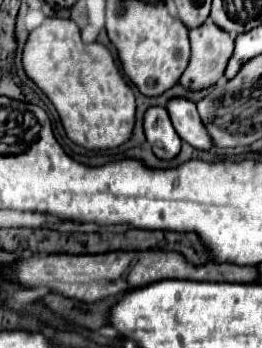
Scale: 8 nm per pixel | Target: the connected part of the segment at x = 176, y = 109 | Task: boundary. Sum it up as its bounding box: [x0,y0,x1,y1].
[167,97,211,149]

